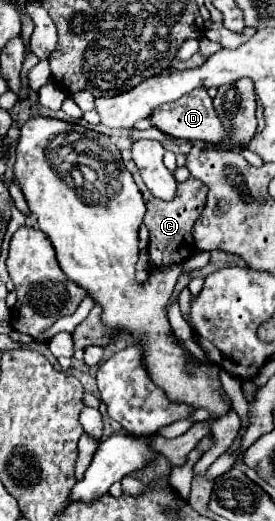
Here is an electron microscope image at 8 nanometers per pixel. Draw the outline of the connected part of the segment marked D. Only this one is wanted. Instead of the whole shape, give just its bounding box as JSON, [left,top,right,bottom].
[151,89,231,143]

